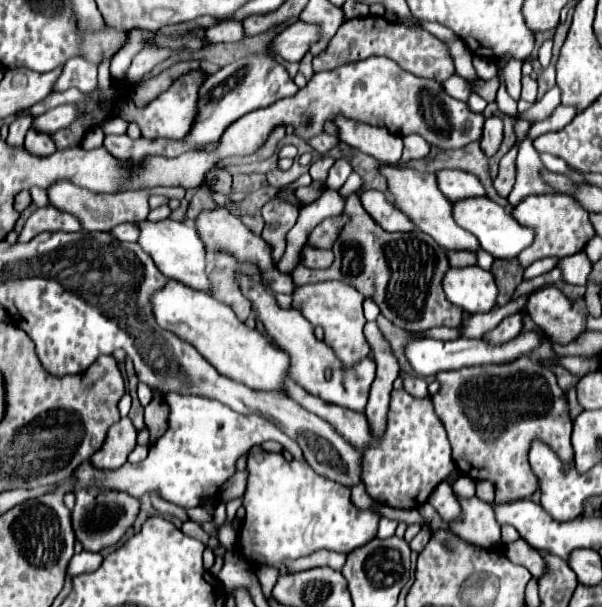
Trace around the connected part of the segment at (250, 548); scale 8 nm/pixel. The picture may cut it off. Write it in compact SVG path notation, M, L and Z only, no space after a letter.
M259 446L249 450L247 458L247 492L243 496L243 506L247 510L245 520L241 524L241 530L237 534L235 550L239 550L249 562L259 566L271 566L279 570L279 576L293 574L283 560L295 560L301 556L309 556L315 550L329 548L329 550L355 550L357 546L367 544L377 534L377 522L379 516L367 510L357 510L351 504L351 492L349 488L323 478L317 474L309 462L305 460L285 460L279 452L265 452Z

